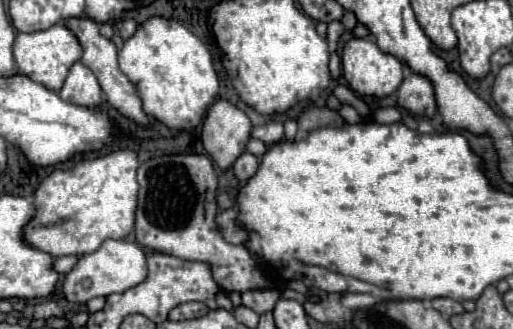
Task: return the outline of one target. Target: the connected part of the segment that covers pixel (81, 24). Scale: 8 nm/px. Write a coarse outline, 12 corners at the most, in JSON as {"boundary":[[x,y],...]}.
{"boundary":[[88,17],[64,25],[82,45],[114,109],[146,125],[134,85],[118,69],[116,47]]}

